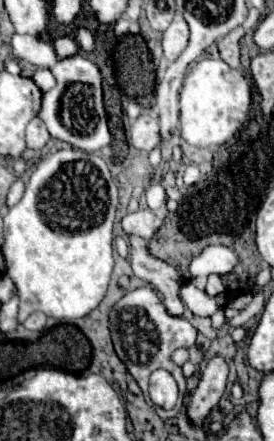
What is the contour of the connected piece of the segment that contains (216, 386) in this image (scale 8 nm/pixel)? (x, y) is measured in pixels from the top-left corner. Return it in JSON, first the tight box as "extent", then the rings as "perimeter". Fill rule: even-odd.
{"extent":[188,356,228,424],"perimeter":[[[212,356],[202,370],[200,384],[192,394],[190,406],[188,406],[188,416],[194,424],[202,424],[204,418],[210,414],[210,410],[218,404],[226,390],[226,380],[228,380],[228,362],[222,356]]]}

